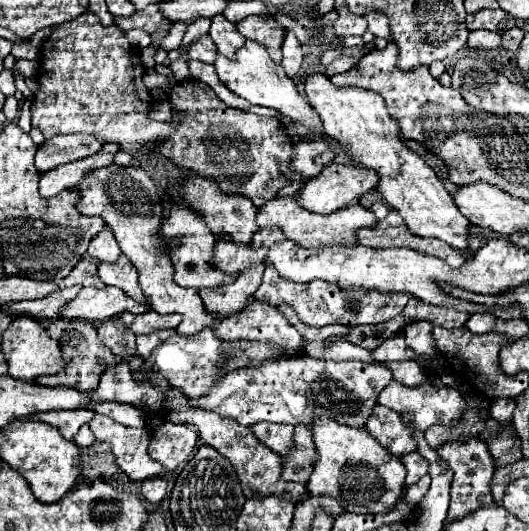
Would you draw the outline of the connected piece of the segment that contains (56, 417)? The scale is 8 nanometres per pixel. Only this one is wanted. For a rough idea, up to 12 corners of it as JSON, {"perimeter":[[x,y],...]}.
{"perimeter":[[93,411],[35,413],[27,419],[57,427],[65,439],[73,439],[79,427],[89,423]]}

